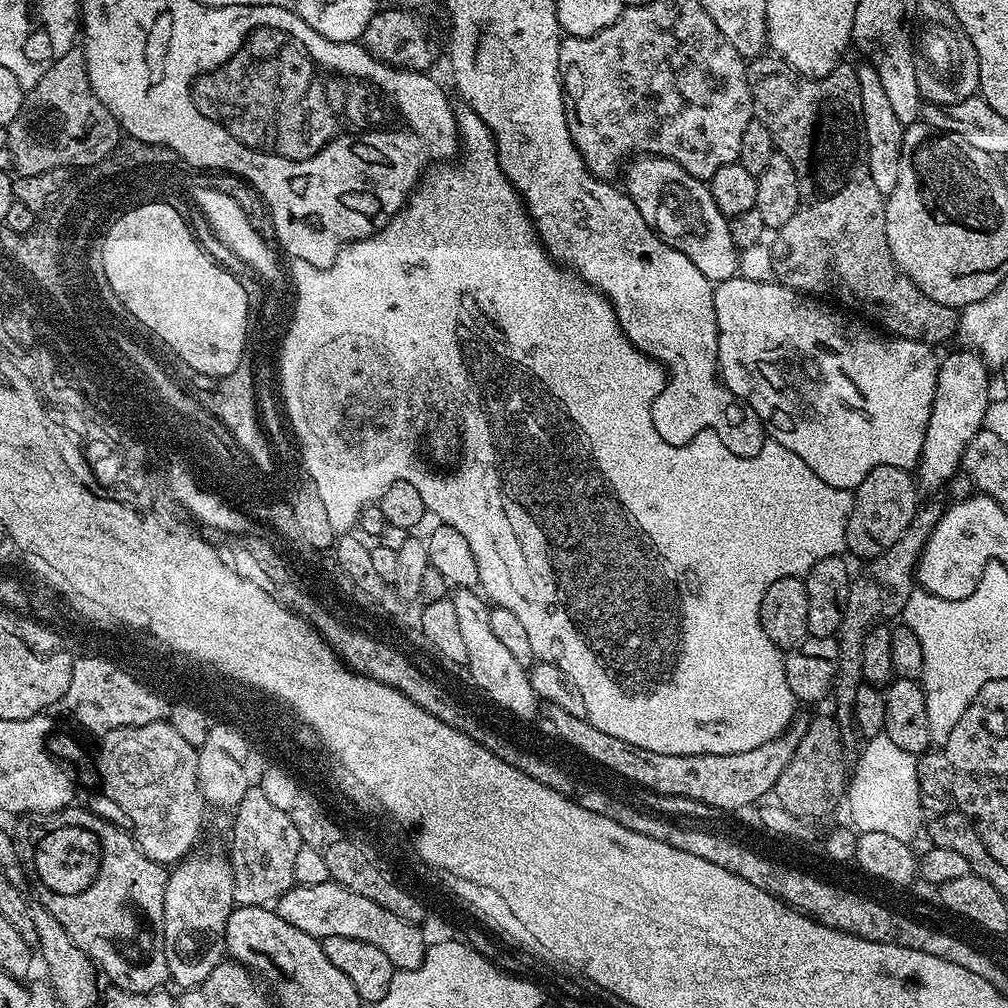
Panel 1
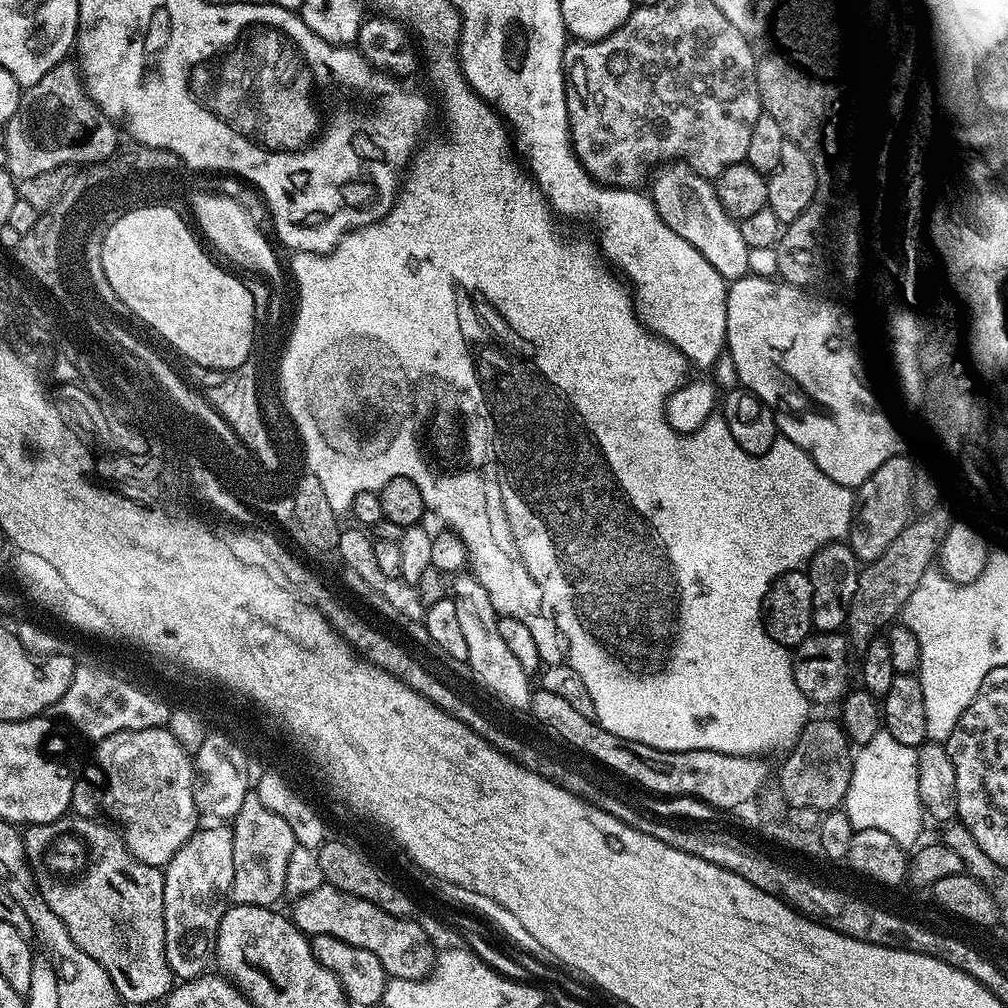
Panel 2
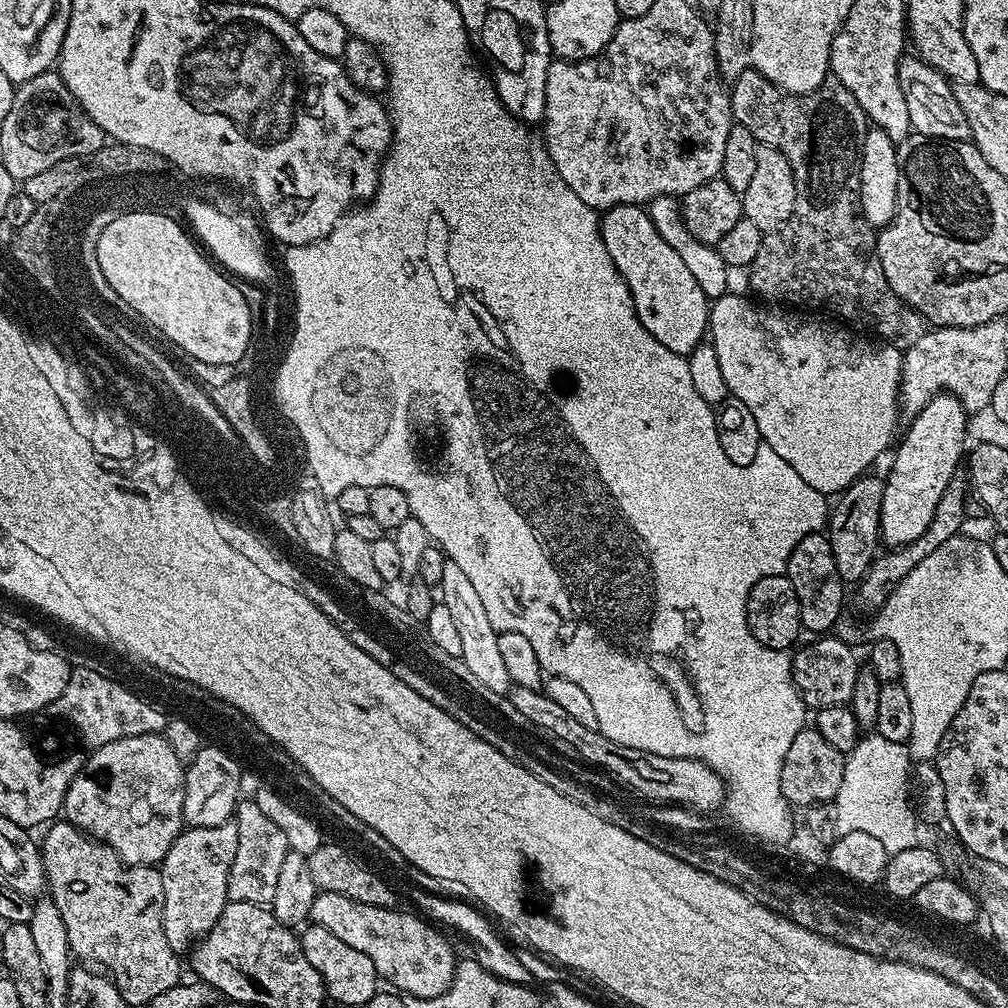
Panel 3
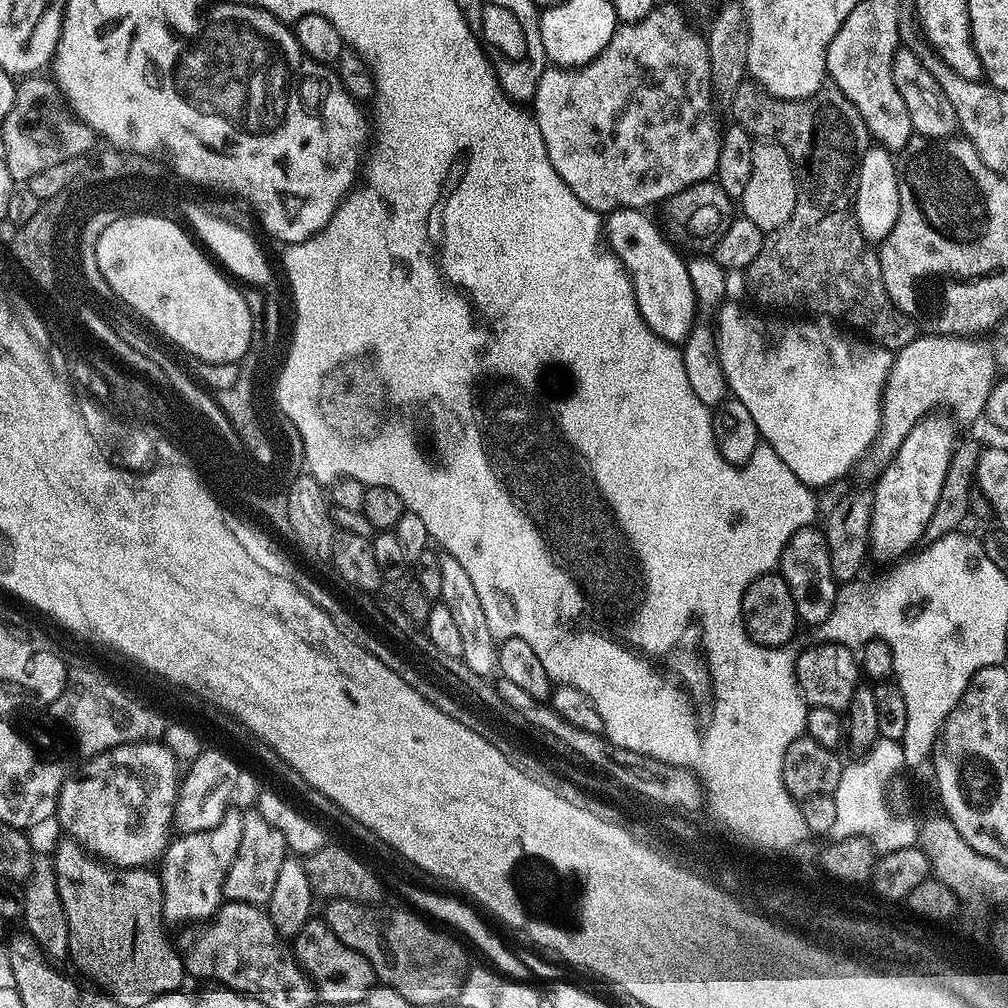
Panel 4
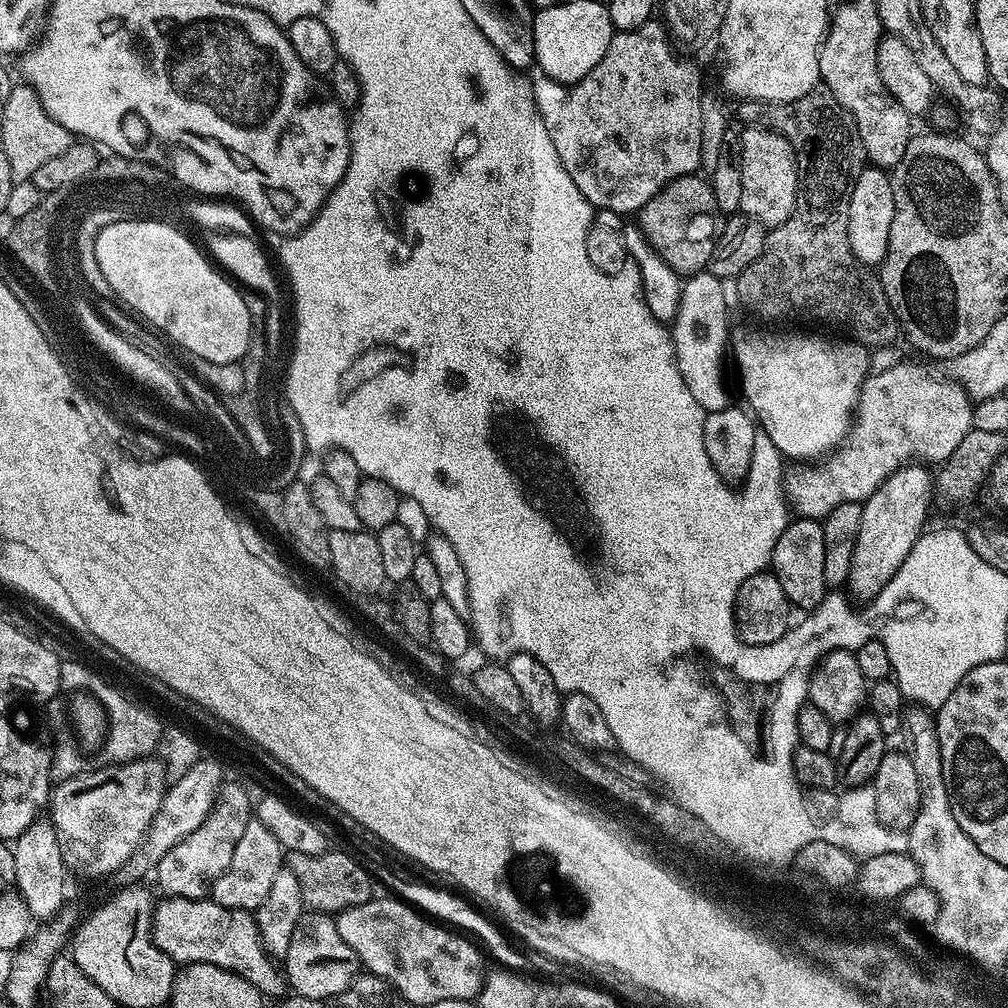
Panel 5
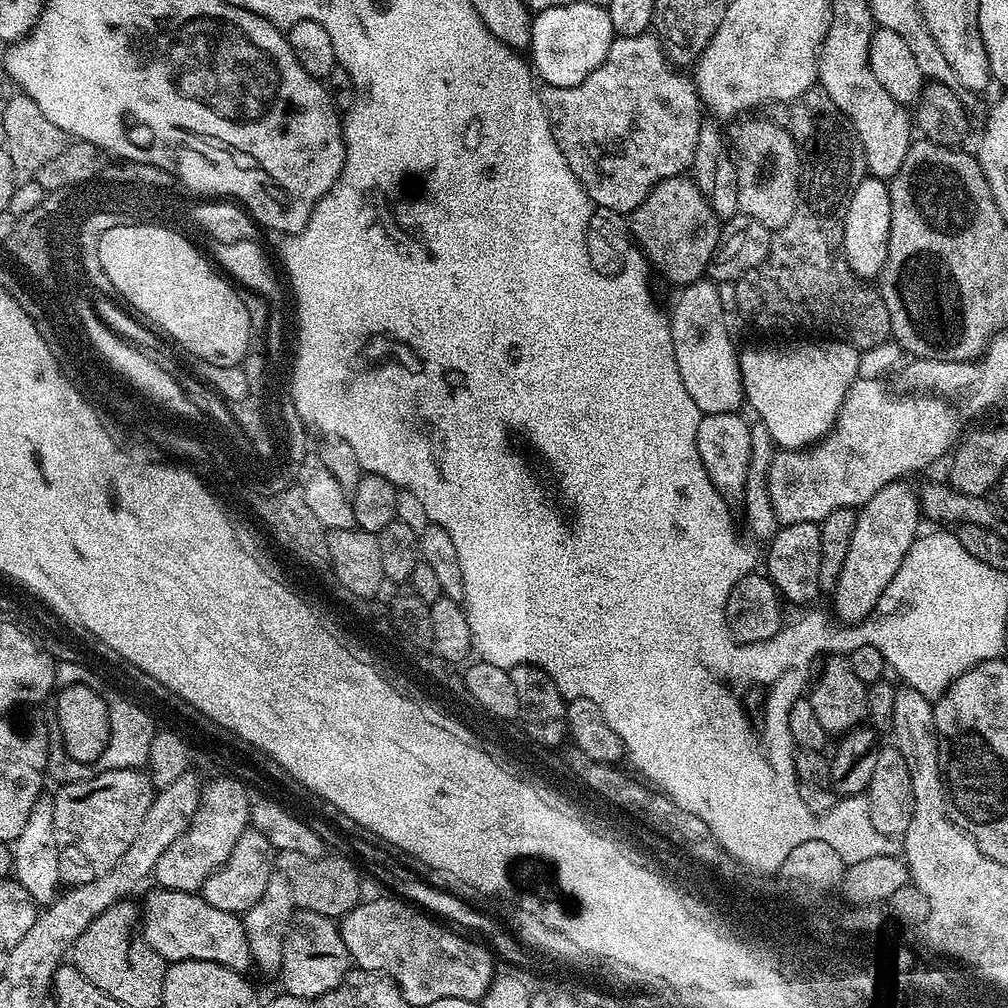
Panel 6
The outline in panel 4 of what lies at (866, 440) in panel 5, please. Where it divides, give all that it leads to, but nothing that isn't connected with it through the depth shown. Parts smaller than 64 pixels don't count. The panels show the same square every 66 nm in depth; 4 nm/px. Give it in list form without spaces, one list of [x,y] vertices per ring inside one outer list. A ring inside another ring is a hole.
[[[917,335],[910,346],[906,346],[901,352],[895,353],[892,368],[888,371],[888,380],[884,383],[884,397],[880,405],[879,431],[874,437],[874,443],[870,448],[872,460],[879,466],[887,466],[896,452],[902,446],[906,434],[919,421],[925,419],[935,408],[949,408],[952,411],[951,419],[957,425],[972,424],[983,417],[986,398],[990,398],[990,390],[998,379],[998,365],[993,357],[993,349],[988,344],[980,344],[979,339],[963,338],[961,336],[930,336]]]

